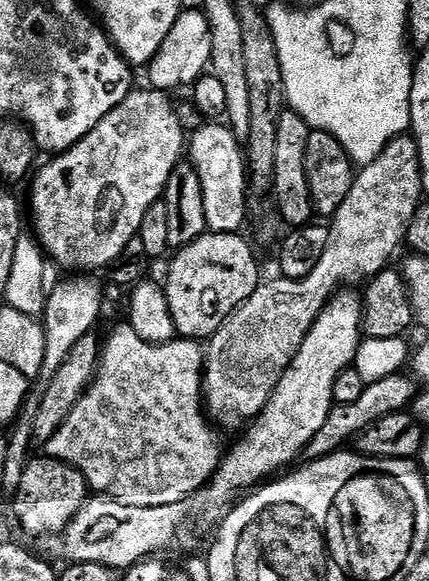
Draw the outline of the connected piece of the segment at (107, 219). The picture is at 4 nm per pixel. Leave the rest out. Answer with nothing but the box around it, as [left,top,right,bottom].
[29,87,185,271]

